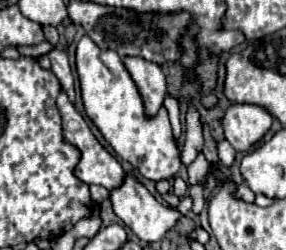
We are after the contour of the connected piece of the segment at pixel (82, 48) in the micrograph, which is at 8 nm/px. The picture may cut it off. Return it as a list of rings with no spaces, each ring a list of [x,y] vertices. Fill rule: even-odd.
[[[82,36],[76,48],[76,70],[82,88],[82,102],[88,118],[102,132],[112,150],[130,162],[144,178],[170,180],[180,170],[180,142],[174,140],[168,112],[162,106],[156,116],[146,116],[142,96],[114,50],[102,50],[88,36]]]

